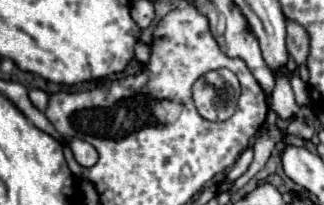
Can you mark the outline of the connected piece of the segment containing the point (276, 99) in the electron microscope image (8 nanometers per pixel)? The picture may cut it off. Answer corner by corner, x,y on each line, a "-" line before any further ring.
278,76
276,80
276,88
272,92
272,98
270,98
270,108
282,118
282,120
292,120
298,112
300,112
300,106
296,104
294,100
294,92
290,88
290,82
286,76

